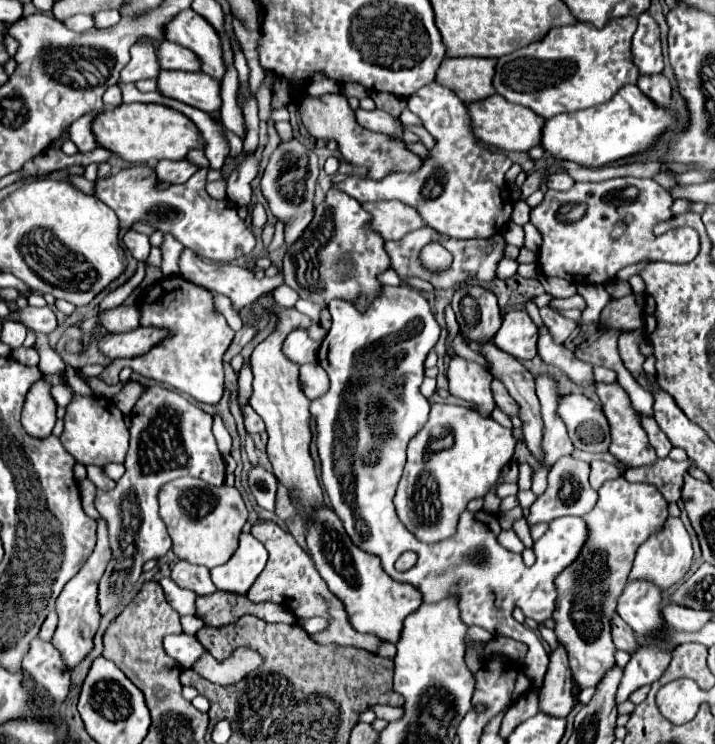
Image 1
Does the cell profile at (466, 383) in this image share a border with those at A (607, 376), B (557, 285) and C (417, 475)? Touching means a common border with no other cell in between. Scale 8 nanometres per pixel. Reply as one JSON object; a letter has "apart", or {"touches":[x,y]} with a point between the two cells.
{"A":"apart","B":"apart","C":{"touches":[481,413]}}

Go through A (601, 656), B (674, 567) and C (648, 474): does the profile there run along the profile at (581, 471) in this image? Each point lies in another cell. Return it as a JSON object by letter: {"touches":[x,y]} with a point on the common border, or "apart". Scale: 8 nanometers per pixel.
{"A":{"touches":[594,506]},"B":"apart","C":"apart"}

